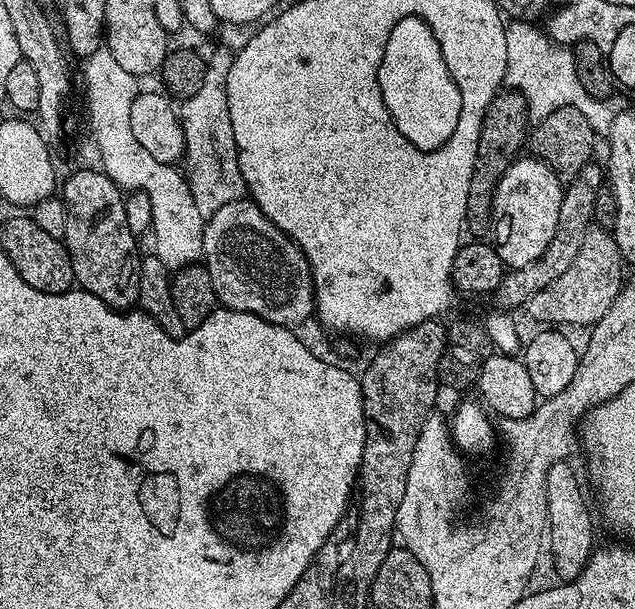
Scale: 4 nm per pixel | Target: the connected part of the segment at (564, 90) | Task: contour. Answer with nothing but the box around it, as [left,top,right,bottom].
[504,19,618,133]

